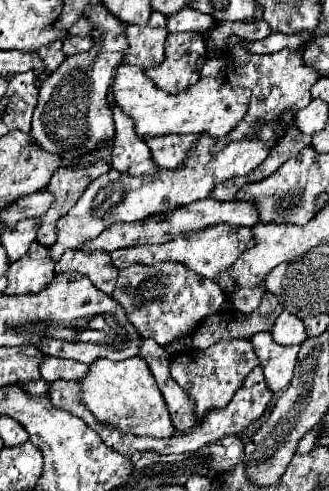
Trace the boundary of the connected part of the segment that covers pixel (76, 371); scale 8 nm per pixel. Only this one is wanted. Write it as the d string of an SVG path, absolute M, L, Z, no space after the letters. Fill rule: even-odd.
M47 356L41 362L41 378L47 382L53 380L83 380L87 376L89 366L81 364L77 360L63 360L63 358L53 358Z

